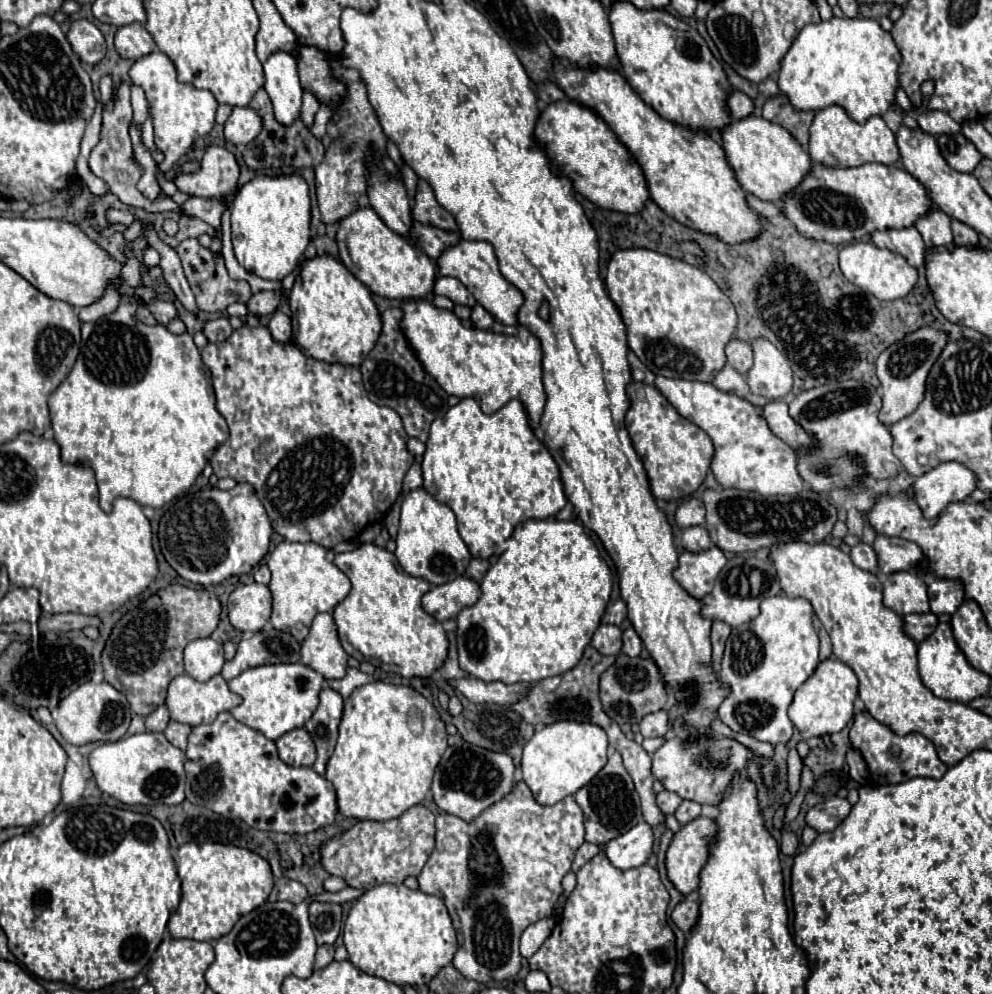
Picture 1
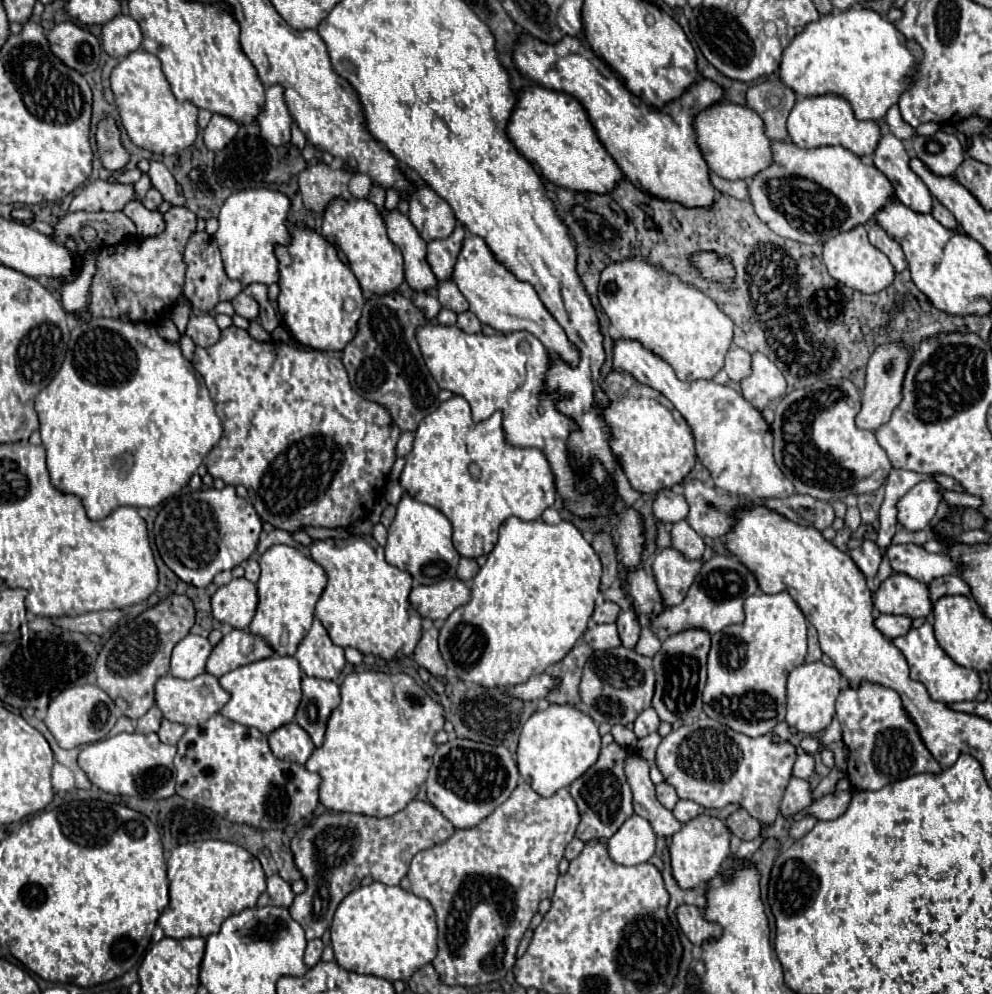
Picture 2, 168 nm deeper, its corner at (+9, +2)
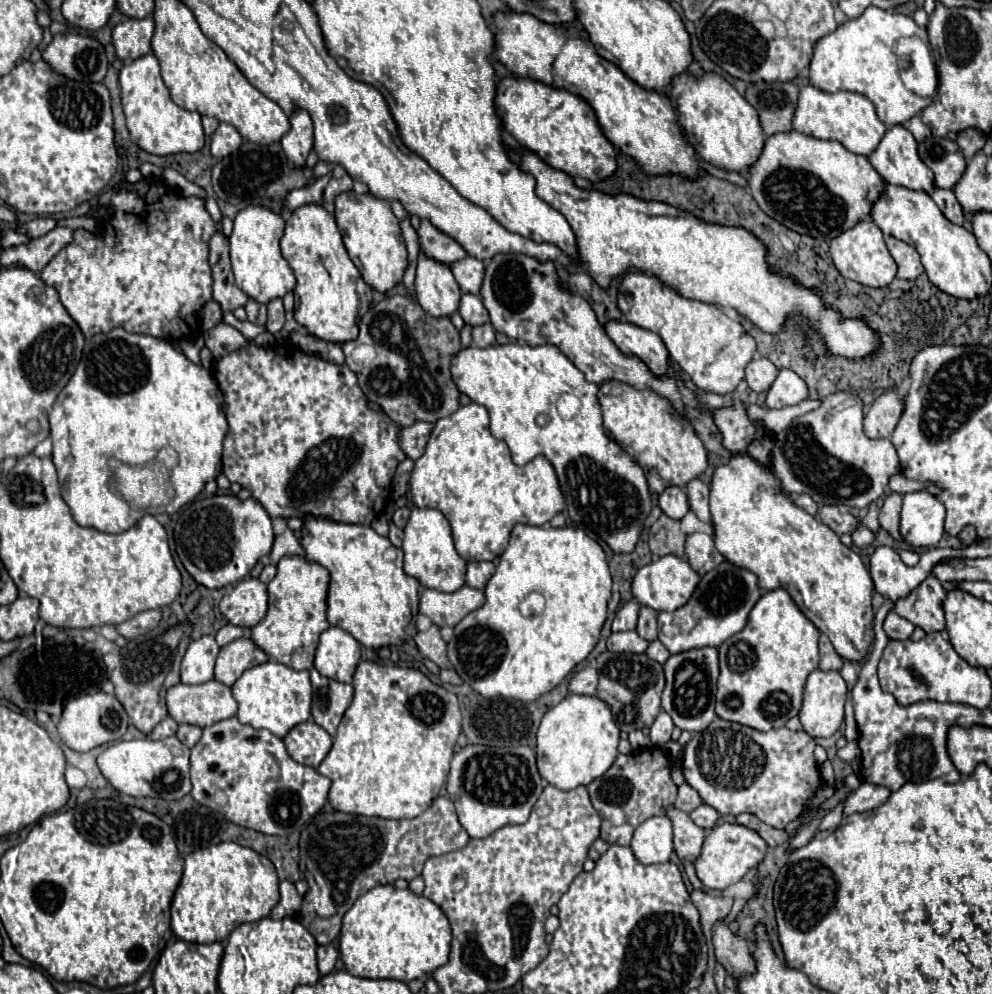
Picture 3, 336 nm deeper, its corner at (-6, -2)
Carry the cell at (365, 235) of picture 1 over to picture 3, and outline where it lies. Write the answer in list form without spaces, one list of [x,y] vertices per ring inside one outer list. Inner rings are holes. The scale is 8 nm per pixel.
[[[354,191],[340,193],[336,197],[336,223],[340,227],[348,255],[358,265],[364,281],[380,293],[394,289],[402,281],[408,267],[408,251],[402,239],[400,221],[390,209],[390,201],[378,199],[374,195],[356,195]]]

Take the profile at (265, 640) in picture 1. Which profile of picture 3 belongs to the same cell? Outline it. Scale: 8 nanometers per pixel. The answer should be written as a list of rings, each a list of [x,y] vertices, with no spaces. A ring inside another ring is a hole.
[[[240,637],[220,649],[218,659],[216,659],[214,679],[230,687],[246,669],[262,665],[268,659],[270,657],[258,645],[254,645],[252,639]]]

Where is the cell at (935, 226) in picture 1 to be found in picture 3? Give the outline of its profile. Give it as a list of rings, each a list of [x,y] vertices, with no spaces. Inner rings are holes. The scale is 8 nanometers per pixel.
[[[894,125],[886,131],[878,149],[868,159],[886,183],[930,193],[934,189],[932,171],[924,167],[924,161],[918,157],[916,147],[918,143],[912,133],[902,125]]]

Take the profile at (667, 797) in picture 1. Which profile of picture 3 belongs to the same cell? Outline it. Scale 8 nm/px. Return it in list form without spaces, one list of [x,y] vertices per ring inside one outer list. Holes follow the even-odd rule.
[[[688,783],[680,785],[680,787],[678,787],[678,797],[676,797],[676,801],[674,801],[674,807],[680,809],[680,811],[684,811],[684,813],[690,813],[690,811],[694,811],[698,805],[702,805],[700,795],[698,795]]]

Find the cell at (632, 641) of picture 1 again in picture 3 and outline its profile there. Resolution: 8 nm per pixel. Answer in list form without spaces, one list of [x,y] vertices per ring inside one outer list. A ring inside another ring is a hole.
[[[642,607],[640,615],[638,615],[638,635],[646,641],[654,641],[658,637],[658,625],[656,625],[656,617],[658,613],[652,607]]]

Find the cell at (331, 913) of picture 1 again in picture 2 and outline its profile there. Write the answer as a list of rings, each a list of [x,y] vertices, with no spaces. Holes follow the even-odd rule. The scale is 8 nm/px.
[[[413,799],[403,811],[395,813],[393,817],[383,817],[383,819],[367,817],[367,815],[353,815],[353,813],[329,813],[329,811],[315,817],[315,821],[311,821],[307,827],[297,831],[297,835],[291,839],[295,867],[299,869],[299,873],[303,875],[303,879],[307,883],[307,889],[301,895],[297,895],[289,907],[291,917],[303,927],[307,939],[321,937],[325,933],[325,929],[331,925],[337,905],[365,877],[373,877],[375,881],[381,881],[385,885],[399,885],[399,881],[409,871],[409,863],[411,863],[413,855],[447,841],[453,835],[453,831],[455,831],[455,827],[431,803],[417,801],[417,799]]]

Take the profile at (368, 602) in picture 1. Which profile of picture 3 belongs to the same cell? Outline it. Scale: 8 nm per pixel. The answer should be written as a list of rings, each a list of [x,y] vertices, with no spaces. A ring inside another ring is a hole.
[[[308,517],[302,529],[302,547],[308,561],[320,563],[330,571],[330,625],[342,627],[368,649],[402,645],[414,637],[412,609],[418,607],[420,581],[404,573],[402,549],[394,547],[388,537],[378,535],[366,525],[344,525],[322,517]]]

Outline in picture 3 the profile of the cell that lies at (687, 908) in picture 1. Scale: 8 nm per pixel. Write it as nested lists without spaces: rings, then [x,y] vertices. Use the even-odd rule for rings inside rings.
[[[726,921],[714,923],[712,945],[716,949],[716,961],[726,969],[732,977],[742,977],[754,971],[754,959],[750,955],[750,943],[738,933],[730,931]]]

